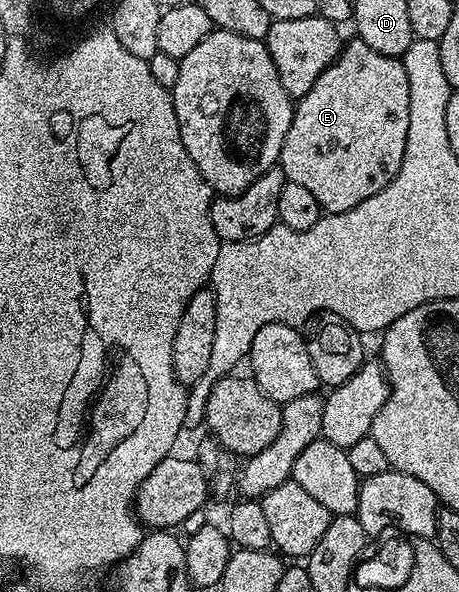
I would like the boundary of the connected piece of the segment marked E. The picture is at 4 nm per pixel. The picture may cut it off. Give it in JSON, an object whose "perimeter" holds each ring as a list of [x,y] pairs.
{"perimeter":[[[352,39],[349,45],[347,42],[341,48],[334,63],[330,63],[330,67],[326,67],[326,71],[322,71],[322,75],[318,75],[314,87],[310,87],[310,91],[306,91],[306,95],[295,102],[290,131],[286,131],[286,143],[282,143],[278,167],[284,172],[287,180],[298,183],[301,187],[307,187],[314,195],[314,199],[318,199],[321,210],[325,214],[350,211],[350,207],[358,207],[358,203],[362,203],[362,199],[370,199],[370,195],[378,195],[378,191],[382,191],[386,187],[386,183],[390,183],[390,179],[394,179],[394,175],[398,175],[398,167],[402,167],[402,155],[406,155],[406,131],[409,127],[410,83],[406,83],[406,67],[403,60],[398,57],[378,55],[378,51],[366,47],[366,43]]]}

